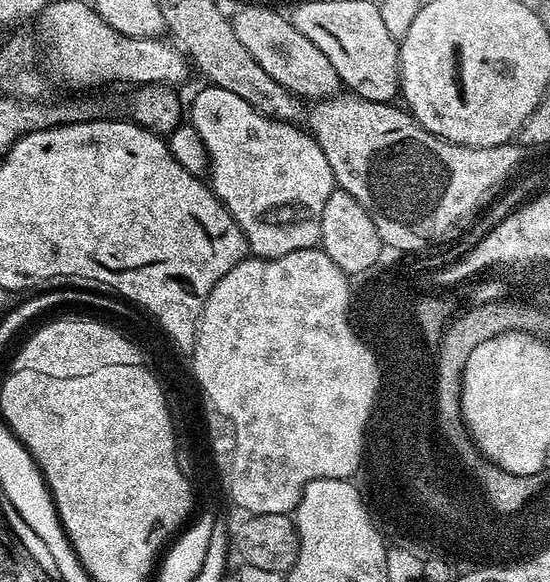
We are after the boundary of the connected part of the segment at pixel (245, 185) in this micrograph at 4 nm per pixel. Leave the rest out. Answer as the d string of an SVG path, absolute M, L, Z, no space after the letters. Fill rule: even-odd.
M209 83L203 84L203 86L203 89L191 101L188 101L188 123L194 128L196 135L200 135L200 139L204 141L204 147L208 153L210 160L208 184L214 194L222 200L223 207L230 212L232 219L236 219L240 231L246 236L247 250L256 257L279 257L280 255L292 255L292 251L315 248L322 239L320 215L324 215L324 203L328 203L328 195L334 193L336 186L332 167L328 167L328 159L324 156L324 151L320 151L320 143L316 143L314 134L289 121L278 121L275 117L266 117L260 111L256 111L256 107L252 107L252 103L244 103L244 99L240 99L240 95L235 95L232 91L224 91L224 87L216 87Z

